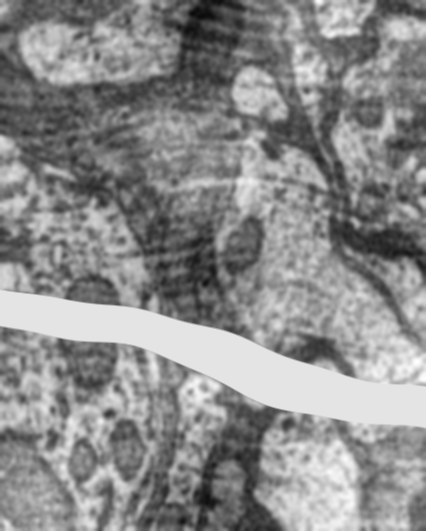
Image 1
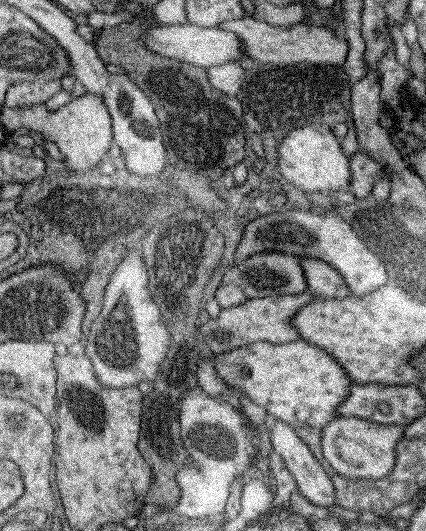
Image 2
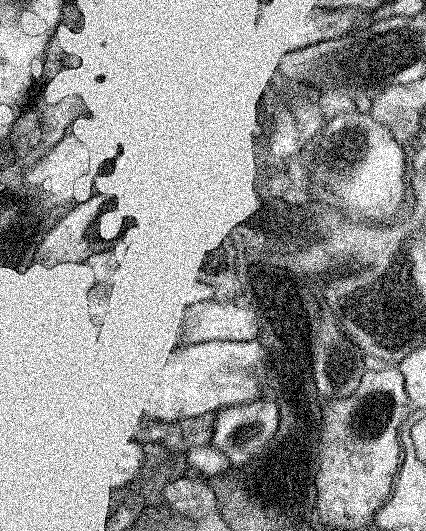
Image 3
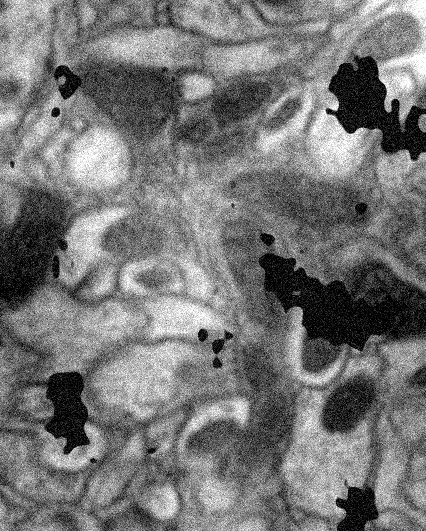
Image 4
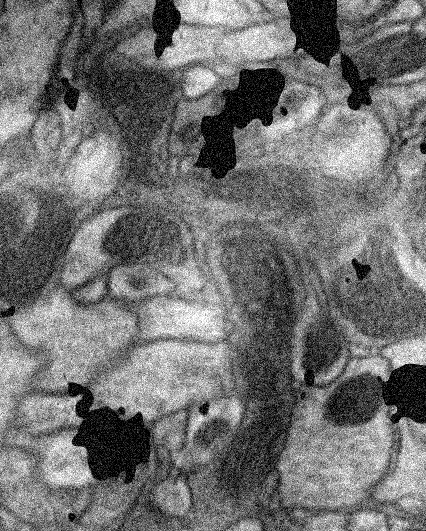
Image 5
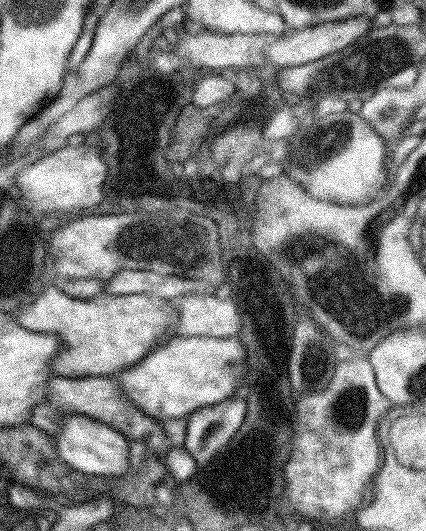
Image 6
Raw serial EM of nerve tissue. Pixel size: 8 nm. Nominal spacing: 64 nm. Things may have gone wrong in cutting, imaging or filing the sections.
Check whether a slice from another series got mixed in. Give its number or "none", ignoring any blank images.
1

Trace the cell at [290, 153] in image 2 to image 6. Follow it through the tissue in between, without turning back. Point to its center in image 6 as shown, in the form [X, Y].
[60, 183]

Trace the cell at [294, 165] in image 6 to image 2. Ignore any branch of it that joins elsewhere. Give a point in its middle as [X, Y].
[82, 130]

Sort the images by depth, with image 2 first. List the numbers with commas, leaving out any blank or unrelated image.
2, 4, 5, 3, 6

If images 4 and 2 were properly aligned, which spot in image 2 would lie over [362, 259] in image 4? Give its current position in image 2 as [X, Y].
[64, 259]

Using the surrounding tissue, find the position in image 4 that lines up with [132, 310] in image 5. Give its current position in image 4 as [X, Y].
[144, 307]

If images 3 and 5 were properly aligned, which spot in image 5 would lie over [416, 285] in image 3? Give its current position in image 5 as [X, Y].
[396, 265]

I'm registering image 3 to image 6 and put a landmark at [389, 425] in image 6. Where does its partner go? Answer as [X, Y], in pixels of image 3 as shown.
[413, 426]

